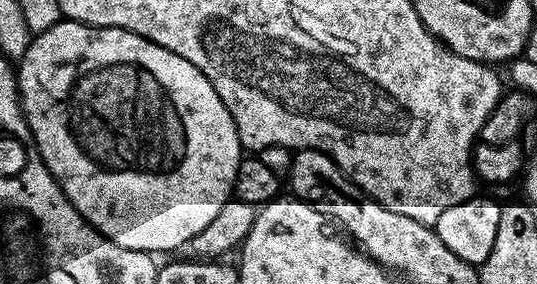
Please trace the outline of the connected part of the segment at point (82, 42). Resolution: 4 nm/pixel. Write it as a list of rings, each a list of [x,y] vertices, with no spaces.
[[[63,19],[49,29],[38,32],[32,38],[29,49],[17,63],[19,81],[19,101],[23,105],[23,115],[27,119],[27,127],[35,138],[39,156],[49,169],[49,173],[59,183],[65,197],[77,208],[80,215],[106,239],[134,251],[175,251],[186,248],[190,239],[197,237],[213,217],[232,198],[235,189],[235,178],[241,158],[241,148],[237,129],[229,109],[217,97],[211,82],[197,68],[189,65],[185,57],[177,57],[169,49],[156,43],[150,43],[132,31],[120,27],[90,27],[88,23],[76,23],[74,19]]]

